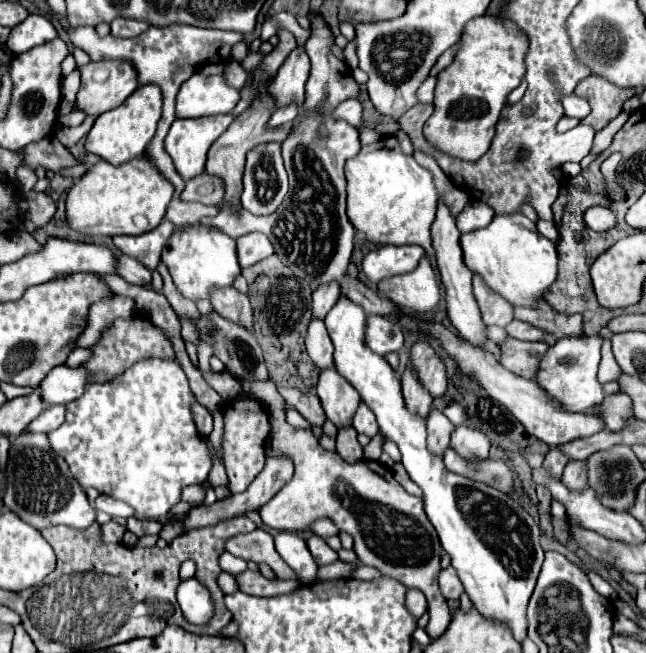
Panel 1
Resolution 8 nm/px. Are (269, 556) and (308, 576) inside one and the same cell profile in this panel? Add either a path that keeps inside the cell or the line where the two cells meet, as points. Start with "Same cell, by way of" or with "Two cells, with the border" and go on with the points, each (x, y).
Two cells, with the border (275, 544), (275, 548), (277, 549), (279, 556), (281, 556), (281, 558), (283, 558), (283, 560), (299, 575), (300, 582)

